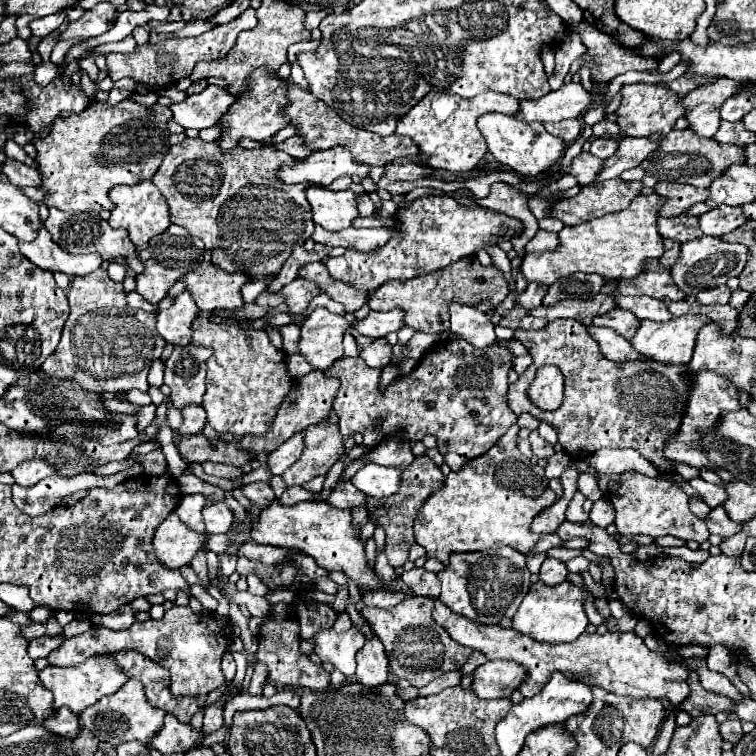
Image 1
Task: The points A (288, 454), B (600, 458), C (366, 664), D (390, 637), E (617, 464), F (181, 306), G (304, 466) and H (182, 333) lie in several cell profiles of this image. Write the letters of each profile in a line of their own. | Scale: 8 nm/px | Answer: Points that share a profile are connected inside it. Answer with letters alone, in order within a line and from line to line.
A
B E
C
D
F H
G

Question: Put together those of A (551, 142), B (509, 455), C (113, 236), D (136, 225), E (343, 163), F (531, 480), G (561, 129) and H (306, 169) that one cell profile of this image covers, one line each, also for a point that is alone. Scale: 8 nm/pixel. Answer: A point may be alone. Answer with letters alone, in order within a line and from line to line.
A
B F
C
D
E H
G

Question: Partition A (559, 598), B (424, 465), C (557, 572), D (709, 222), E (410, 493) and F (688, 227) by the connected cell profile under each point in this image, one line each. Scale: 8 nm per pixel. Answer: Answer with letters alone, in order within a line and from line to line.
A
B E
C
D
F

